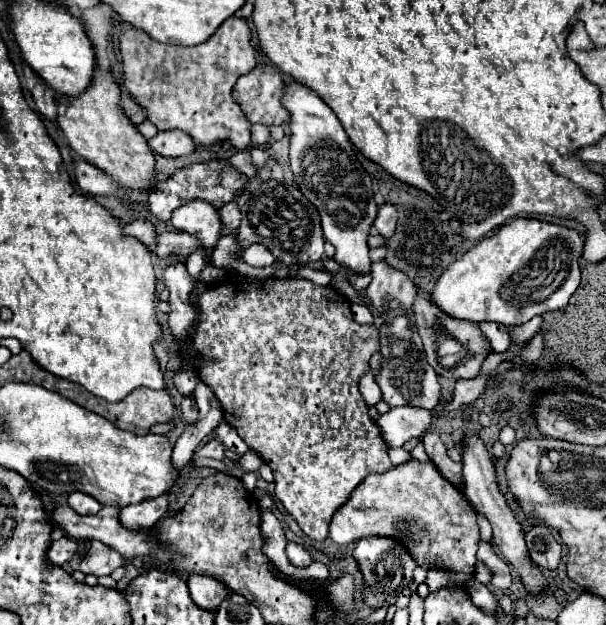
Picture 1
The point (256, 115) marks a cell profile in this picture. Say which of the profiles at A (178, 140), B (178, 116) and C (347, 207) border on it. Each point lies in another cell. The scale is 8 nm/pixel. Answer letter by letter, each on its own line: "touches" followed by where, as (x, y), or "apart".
A: apart
B: touches (237, 101)
C: touches (281, 101)

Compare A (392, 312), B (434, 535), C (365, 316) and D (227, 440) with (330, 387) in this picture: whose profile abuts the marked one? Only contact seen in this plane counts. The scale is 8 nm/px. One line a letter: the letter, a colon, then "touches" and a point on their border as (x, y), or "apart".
A: touches (379, 340)
B: touches (351, 495)
C: touches (355, 320)
D: touches (237, 433)

